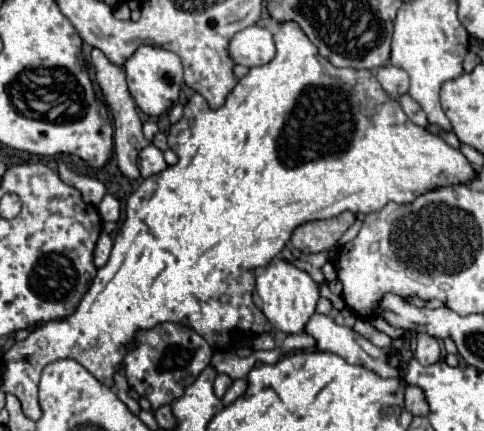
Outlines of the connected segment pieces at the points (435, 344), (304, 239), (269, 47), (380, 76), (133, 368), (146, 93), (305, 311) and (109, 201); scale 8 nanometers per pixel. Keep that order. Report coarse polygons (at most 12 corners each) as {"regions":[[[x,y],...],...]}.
{"regions":[[[431,334],[417,336],[415,358],[435,364],[441,356],[439,340]],[[355,216],[305,222],[291,244],[303,254],[327,250],[353,224]],[[263,17],[237,32],[231,58],[247,68],[269,64],[279,25]],[[391,64],[377,70],[389,98],[407,94],[409,76]],[[171,322],[139,332],[129,386],[153,410],[181,398],[213,350]],[[143,46],[125,62],[129,92],[147,116],[177,102],[177,54]],[[287,260],[257,274],[273,328],[301,334],[315,312],[315,280]],[[107,194],[97,208],[105,222],[121,216],[121,204]]]}

